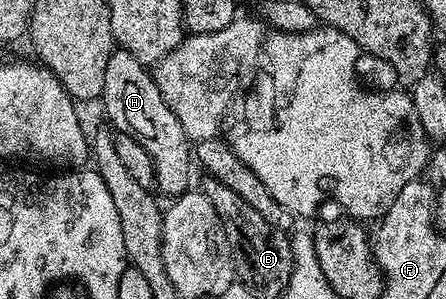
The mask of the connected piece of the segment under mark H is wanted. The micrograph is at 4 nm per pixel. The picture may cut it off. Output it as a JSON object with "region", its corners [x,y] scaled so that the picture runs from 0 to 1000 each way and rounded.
{"region":[[[265,161],[249,197],[240,197],[240,264],[231,264],[222,338],[235,348],[235,378],[253,401],[251,428],[267,445],[294,448],[343,535],[350,629],[361,629],[379,666],[395,666],[417,642],[426,629],[426,465],[410,438],[392,371],[374,358],[357,291],[343,274],[341,241],[316,217],[303,184]]]}

